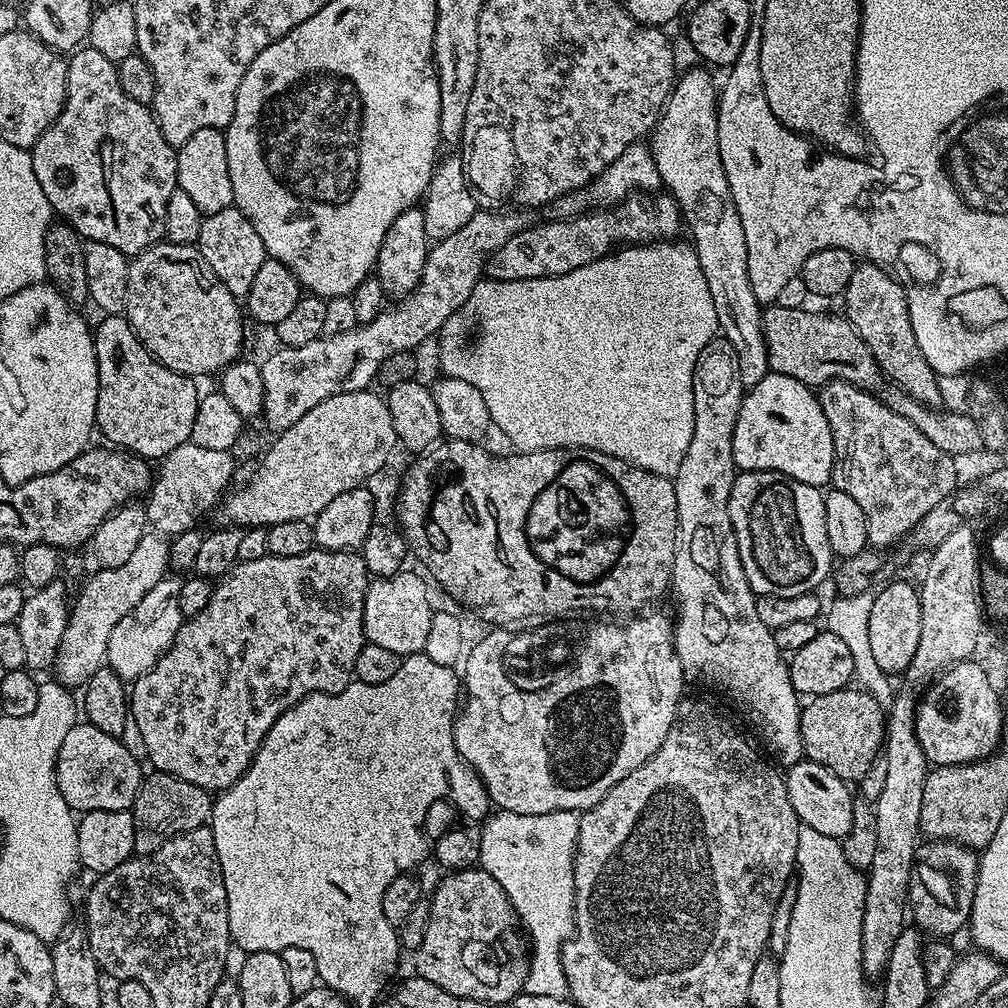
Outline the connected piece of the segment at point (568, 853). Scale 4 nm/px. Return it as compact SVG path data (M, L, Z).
M500 810L489 815L480 828L479 867L506 890L519 923L528 927L530 959L524 992L530 996L569 995L560 951L576 931L574 862L579 825L580 816L575 812L527 816Z

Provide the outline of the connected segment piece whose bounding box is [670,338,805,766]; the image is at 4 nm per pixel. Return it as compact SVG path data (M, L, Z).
M717 338L704 347L702 354L698 354L691 382L694 390L694 434L686 449L686 458L682 458L682 466L678 466L678 474L674 478L678 498L678 526L670 592L671 595L676 595L676 653L689 681L697 680L698 683L729 696L734 703L741 704L760 727L760 736L768 747L767 755L777 765L791 766L805 759L800 729L802 700L790 682L785 657L772 637L773 629L768 628L762 618L758 618L757 595L746 578L746 570L742 570L742 558L738 554L738 542L730 522L730 490L738 475L732 445L734 426L738 422L738 410L744 401L746 389L738 378L738 354L729 348L727 340Z

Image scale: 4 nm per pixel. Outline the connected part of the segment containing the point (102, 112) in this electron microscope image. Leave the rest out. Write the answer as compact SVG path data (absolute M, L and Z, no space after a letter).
M84 46L71 53L68 60L68 93L64 99L64 108L58 114L55 122L41 134L38 142L30 151L34 162L34 175L38 178L38 183L42 185L42 194L46 194L53 213L61 221L71 224L72 229L85 241L104 242L131 258L165 239L166 202L170 202L170 194L174 194L174 190L178 186L176 183L177 149L170 142L166 142L151 107L142 102L134 101L126 94L126 91L122 90L122 86L119 85L117 65L111 60L102 58L102 54L98 54L98 50Z

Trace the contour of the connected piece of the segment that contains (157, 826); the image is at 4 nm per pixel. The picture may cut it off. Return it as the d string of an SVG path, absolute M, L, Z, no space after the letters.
M149 771L130 809L134 818L134 853L149 856L158 850L171 836L203 828L212 815L213 797L202 786L186 782L165 772Z

